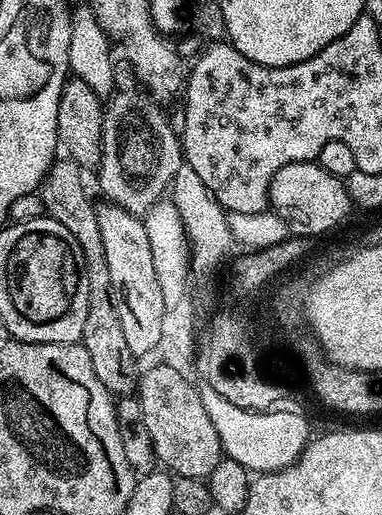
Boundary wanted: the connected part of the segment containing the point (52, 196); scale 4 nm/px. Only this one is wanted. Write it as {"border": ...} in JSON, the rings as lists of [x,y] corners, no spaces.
{"border":[[[69,158],[55,159],[50,173],[42,182],[40,195],[45,215],[60,222],[60,226],[64,226],[64,230],[68,230],[68,234],[72,234],[72,238],[76,238],[76,242],[84,254],[86,273],[88,274],[88,318],[84,318],[84,330],[80,342],[84,346],[84,350],[88,350],[88,358],[92,358],[92,370],[96,370],[96,378],[100,378],[102,385],[112,394],[130,394],[135,391],[136,381],[140,376],[139,361],[132,354],[132,350],[128,350],[128,341],[124,338],[120,310],[116,310],[114,290],[110,287],[112,277],[108,274],[108,261],[104,259],[104,242],[100,238],[100,224],[96,222],[98,210],[95,201],[90,201],[90,196],[86,193],[86,184],[82,181],[82,176],[84,176],[83,169],[79,168],[73,160]]]}

